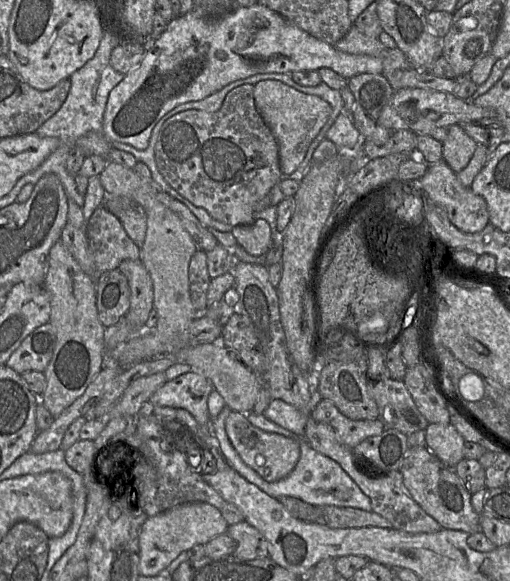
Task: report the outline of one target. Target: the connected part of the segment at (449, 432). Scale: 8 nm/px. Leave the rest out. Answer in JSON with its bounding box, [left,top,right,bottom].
[425,423,465,468]

